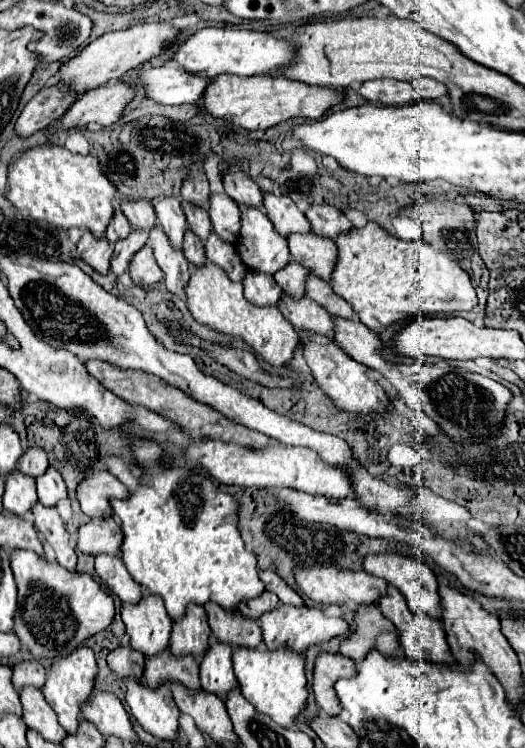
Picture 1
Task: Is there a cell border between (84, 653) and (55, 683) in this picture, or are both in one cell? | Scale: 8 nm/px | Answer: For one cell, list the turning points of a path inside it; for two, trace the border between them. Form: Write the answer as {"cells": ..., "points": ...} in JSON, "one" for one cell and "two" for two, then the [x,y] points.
{"cells":"one","points":[[81,664]]}

